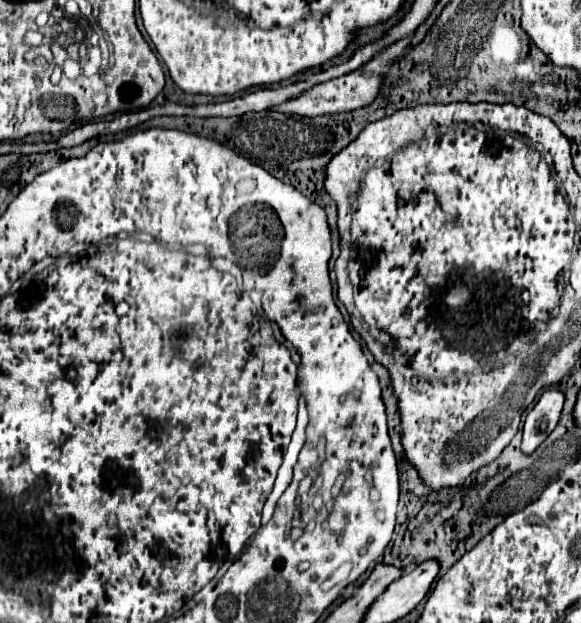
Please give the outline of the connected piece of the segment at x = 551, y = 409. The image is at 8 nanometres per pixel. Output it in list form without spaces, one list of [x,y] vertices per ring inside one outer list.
[[[546,390],[536,406],[528,412],[524,422],[524,440],[522,440],[522,452],[530,454],[534,452],[546,436],[556,428],[558,416],[562,412],[564,394],[560,390]]]

